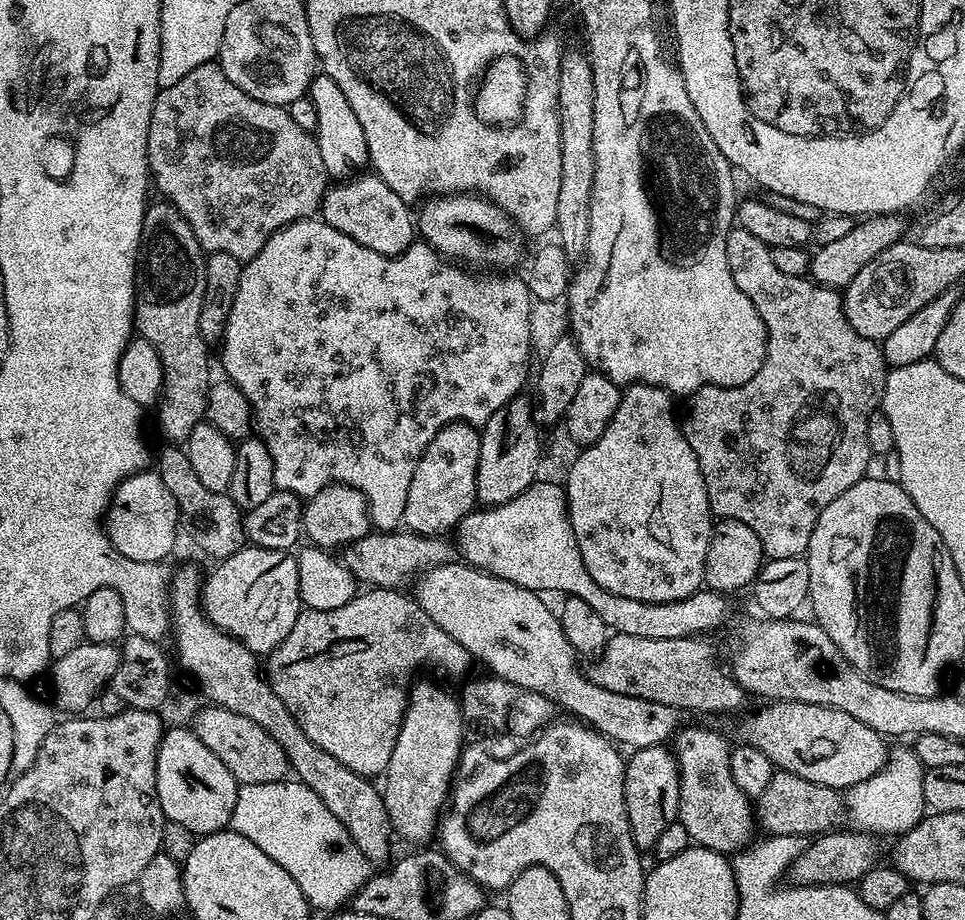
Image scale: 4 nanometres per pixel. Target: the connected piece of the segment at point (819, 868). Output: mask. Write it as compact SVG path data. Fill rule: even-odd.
M833 830L815 837L799 855L792 859L792 865L789 866L786 876L793 885L802 888L819 884L852 886L860 881L871 868L881 863L879 835L855 830L840 831Z

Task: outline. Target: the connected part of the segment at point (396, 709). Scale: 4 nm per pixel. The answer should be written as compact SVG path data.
M369 587L357 594L350 602L346 602L346 606L338 606L338 610L301 611L300 617L294 622L294 630L290 630L288 637L266 656L266 679L271 684L274 694L278 694L278 698L282 698L282 702L286 704L286 710L290 710L290 714L298 722L298 726L302 728L306 738L310 738L310 742L314 742L314 746L318 746L326 754L330 754L338 762L342 762L342 766L354 770L354 774L359 776L380 778L387 773L390 754L394 754L394 742L398 742L398 734L404 721L404 711L407 710L410 703L408 679L423 664L432 663L444 676L464 676L468 672L468 667L473 667L474 664L471 654L458 642L454 642L454 638L450 638L450 634L446 634L446 630L442 630L436 625L430 618L430 614L426 614L426 610L422 610L422 606L417 604L411 595L403 596L404 594L403 591L395 588Z

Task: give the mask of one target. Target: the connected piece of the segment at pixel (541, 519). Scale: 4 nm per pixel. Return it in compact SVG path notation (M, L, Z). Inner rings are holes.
M541 479L530 485L518 498L505 504L480 506L467 512L454 529L454 548L473 568L489 572L503 580L514 582L537 594L556 591L562 596L574 596L597 611L613 633L644 638L674 638L698 636L718 627L728 612L723 593L702 588L700 591L672 603L644 603L637 599L610 594L594 581L582 562L581 550L570 525L567 491Z

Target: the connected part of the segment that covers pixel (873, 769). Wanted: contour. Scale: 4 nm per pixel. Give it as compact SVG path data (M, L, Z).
M777 700L763 706L749 716L739 717L739 739L762 750L779 771L798 774L798 778L818 782L818 786L847 790L878 774L888 762L890 748L884 745L885 737L842 710L793 700Z

